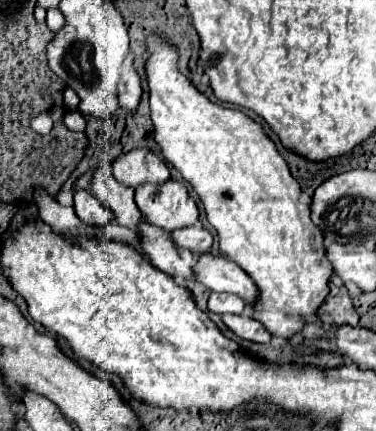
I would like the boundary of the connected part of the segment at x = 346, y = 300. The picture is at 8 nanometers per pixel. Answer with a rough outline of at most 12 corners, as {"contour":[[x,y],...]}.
{"contour":[[329,283],[317,309],[325,325],[357,325],[359,315],[345,287]]}

